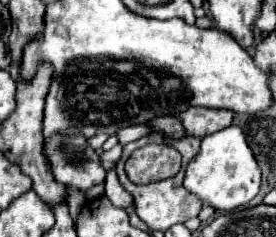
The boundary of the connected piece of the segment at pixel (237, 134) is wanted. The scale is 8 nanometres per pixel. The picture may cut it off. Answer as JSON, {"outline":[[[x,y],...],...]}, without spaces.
{"outline":[[[230,125],[222,131],[206,135],[202,139],[202,149],[188,163],[184,187],[198,195],[204,203],[220,211],[232,211],[246,205],[260,191],[260,167],[252,155],[252,149],[246,143],[246,137],[240,127]]]}

